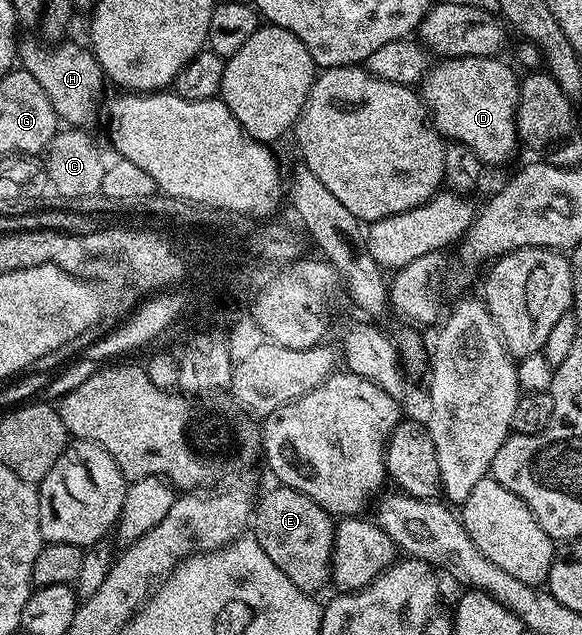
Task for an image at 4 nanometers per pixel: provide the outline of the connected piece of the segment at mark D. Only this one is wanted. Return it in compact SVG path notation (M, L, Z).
M452 57L450 59L440 60L435 64L432 64L430 68L428 68L427 75L421 82L421 96L423 98L423 104L426 105L428 110L433 114L433 124L436 130L438 130L448 142L469 147L477 154L477 156L479 156L479 158L481 158L484 166L491 167L491 165L505 164L506 161L514 155L515 148L518 150L521 145L519 133L515 130L515 112L519 106L520 82L520 78L518 76L515 77L516 70L514 68L511 70L510 67L503 62L503 59L500 59L499 57Z

